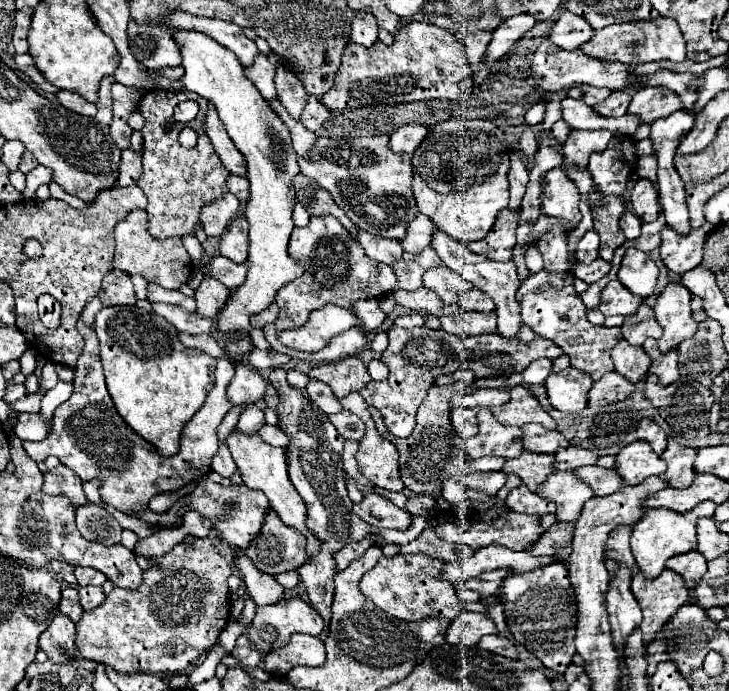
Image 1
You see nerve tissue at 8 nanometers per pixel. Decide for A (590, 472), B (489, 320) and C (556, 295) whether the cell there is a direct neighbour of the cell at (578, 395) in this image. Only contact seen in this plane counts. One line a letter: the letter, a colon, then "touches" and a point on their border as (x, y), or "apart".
A: apart
B: apart
C: touches (583, 372)

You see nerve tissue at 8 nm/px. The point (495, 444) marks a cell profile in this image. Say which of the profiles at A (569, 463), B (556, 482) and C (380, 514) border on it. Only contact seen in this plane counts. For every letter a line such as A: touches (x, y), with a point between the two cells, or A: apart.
A: apart
B: apart
C: apart

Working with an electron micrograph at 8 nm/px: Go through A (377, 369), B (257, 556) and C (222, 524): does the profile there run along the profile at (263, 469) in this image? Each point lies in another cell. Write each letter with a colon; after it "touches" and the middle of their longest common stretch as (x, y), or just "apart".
A: apart
B: touches (293, 528)
C: touches (258, 490)

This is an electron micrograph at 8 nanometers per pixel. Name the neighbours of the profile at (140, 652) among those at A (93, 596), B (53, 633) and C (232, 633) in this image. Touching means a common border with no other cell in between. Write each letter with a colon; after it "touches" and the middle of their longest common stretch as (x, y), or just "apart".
A: touches (97, 605)
B: touches (75, 639)
C: touches (222, 630)

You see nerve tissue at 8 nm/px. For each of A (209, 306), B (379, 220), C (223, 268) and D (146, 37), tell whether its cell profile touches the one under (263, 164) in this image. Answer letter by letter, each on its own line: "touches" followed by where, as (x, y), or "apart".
A: touches (223, 305)
B: touches (297, 164)
C: touches (245, 277)
D: touches (178, 47)

